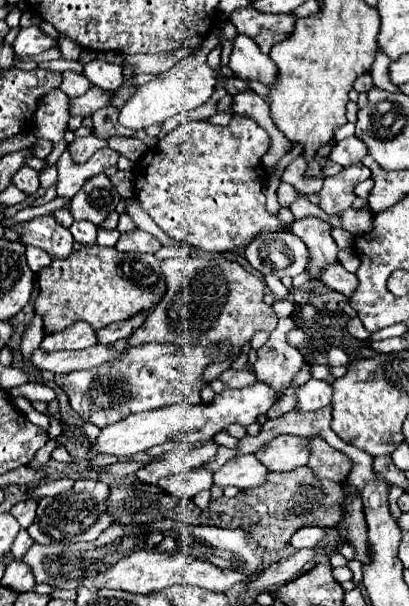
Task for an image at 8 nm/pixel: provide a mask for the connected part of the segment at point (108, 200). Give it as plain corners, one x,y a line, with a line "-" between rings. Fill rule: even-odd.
101,173
79,189
79,193
69,203
69,211
75,221
91,221
95,225
101,225
103,219
115,211
119,201
121,197
111,185
109,177

